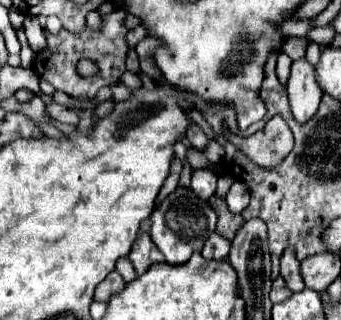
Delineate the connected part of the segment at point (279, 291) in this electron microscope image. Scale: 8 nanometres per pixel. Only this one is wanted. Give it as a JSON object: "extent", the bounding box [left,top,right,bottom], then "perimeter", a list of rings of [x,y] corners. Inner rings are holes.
{"extent":[270,276,292,302],"perimeter":[[[278,276],[278,278],[274,280],[274,284],[272,284],[270,300],[272,300],[272,302],[282,302],[282,300],[286,300],[286,298],[290,298],[290,296],[292,296],[290,288],[286,288],[284,278],[282,278],[282,276]]]}

